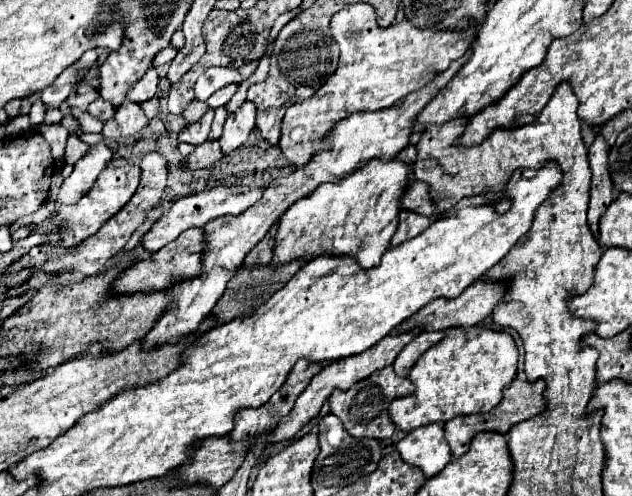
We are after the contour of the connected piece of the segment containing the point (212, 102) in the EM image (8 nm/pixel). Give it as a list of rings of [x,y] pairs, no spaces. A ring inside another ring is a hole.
[[[234,84],[234,86],[226,86],[226,88],[218,90],[216,94],[212,94],[212,98],[206,102],[206,106],[208,106],[208,108],[212,108],[212,110],[216,110],[218,106],[226,106],[226,104],[228,104],[228,100],[236,94],[236,90],[238,90],[238,86],[236,86],[236,84]]]

